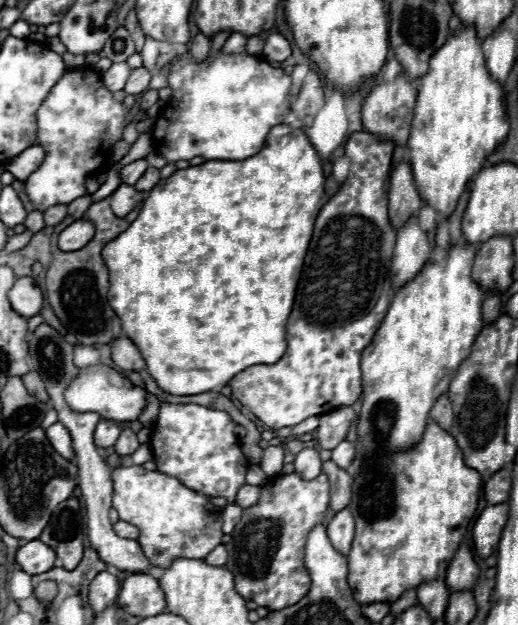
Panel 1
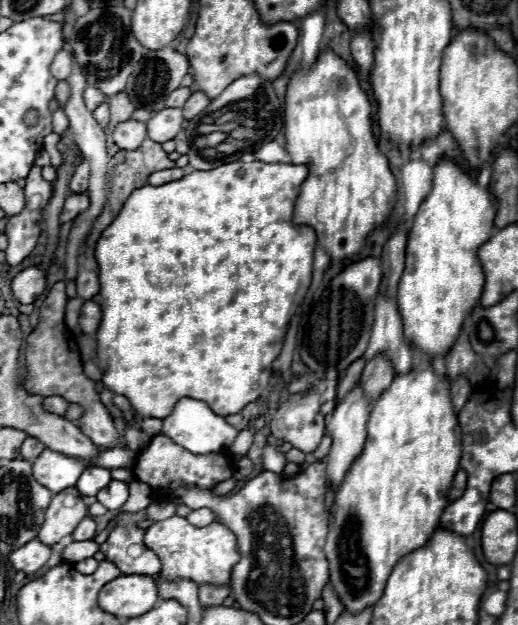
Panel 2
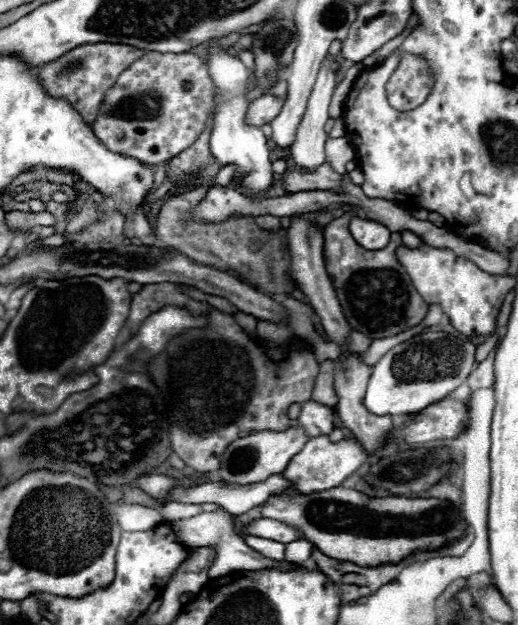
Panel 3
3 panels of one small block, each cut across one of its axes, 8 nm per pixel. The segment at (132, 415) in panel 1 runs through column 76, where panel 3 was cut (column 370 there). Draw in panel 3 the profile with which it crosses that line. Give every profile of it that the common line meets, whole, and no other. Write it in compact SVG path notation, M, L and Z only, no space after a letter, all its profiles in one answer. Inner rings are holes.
M444 332L420 334L418 338L402 342L386 352L382 360L378 360L378 364L372 368L364 406L378 416L416 414L466 382L474 370L474 354L476 346L472 340L462 340Z

